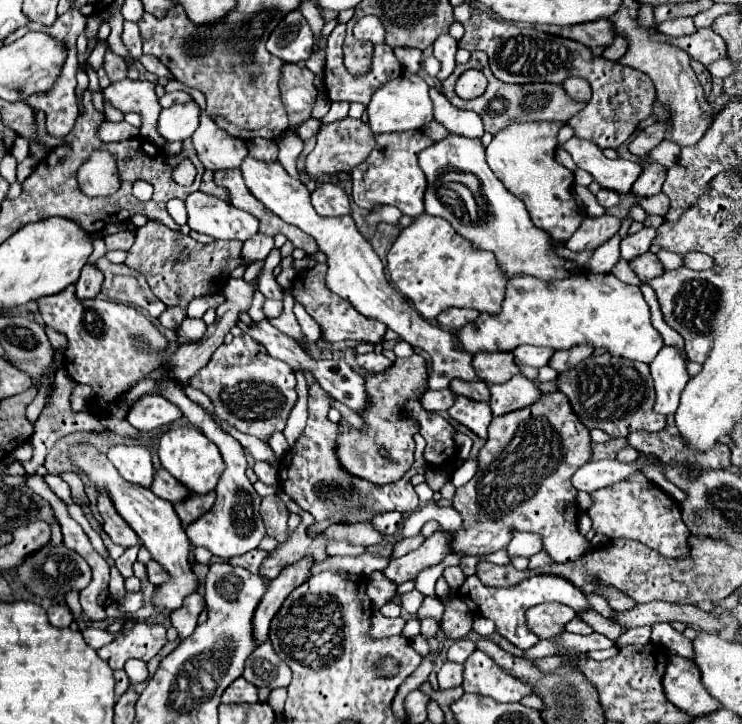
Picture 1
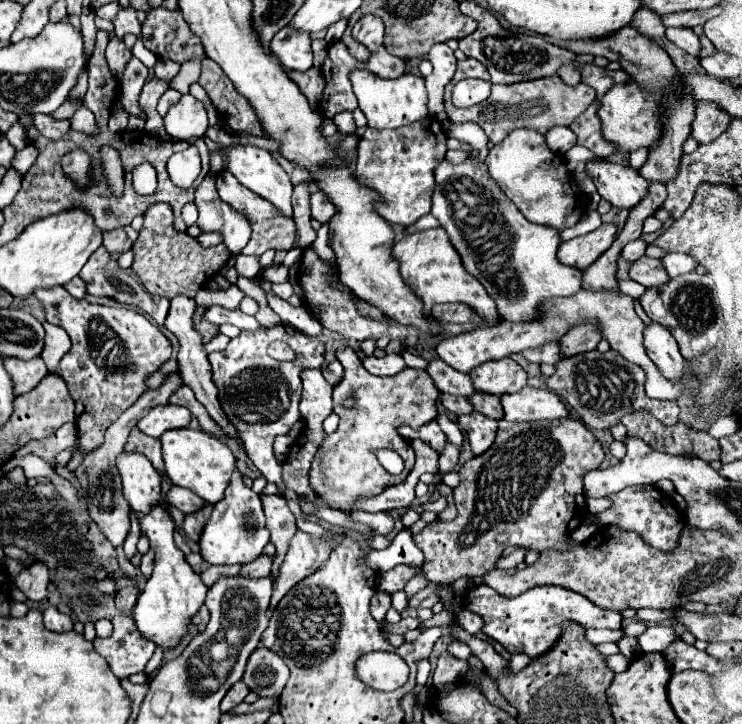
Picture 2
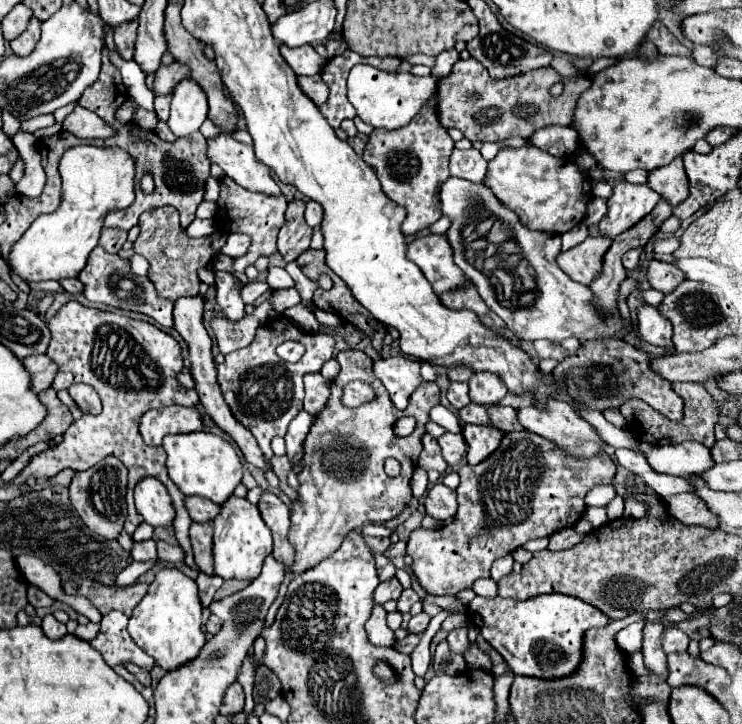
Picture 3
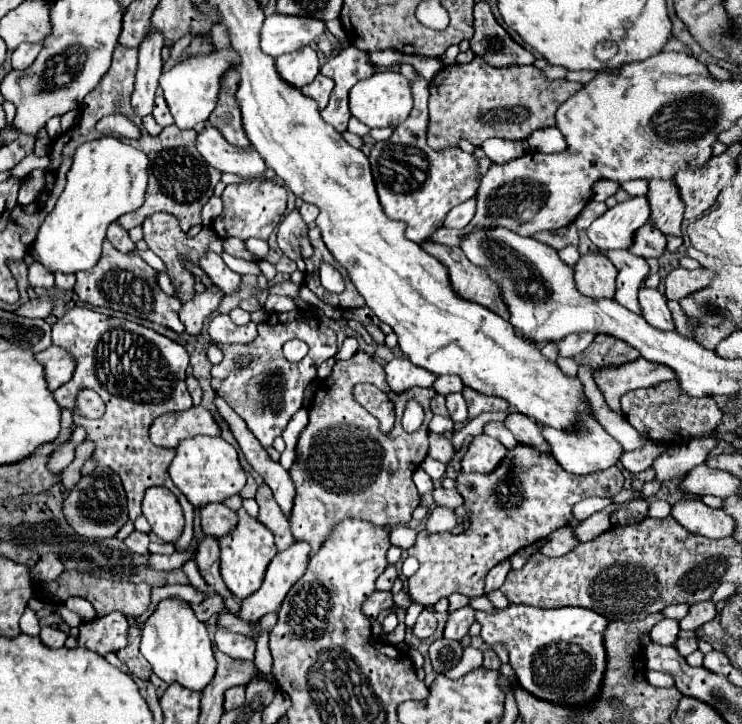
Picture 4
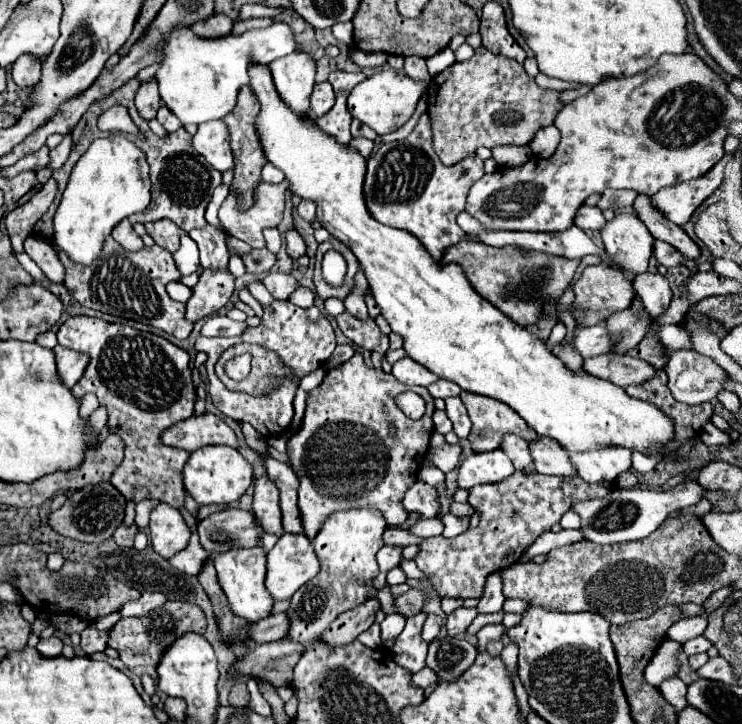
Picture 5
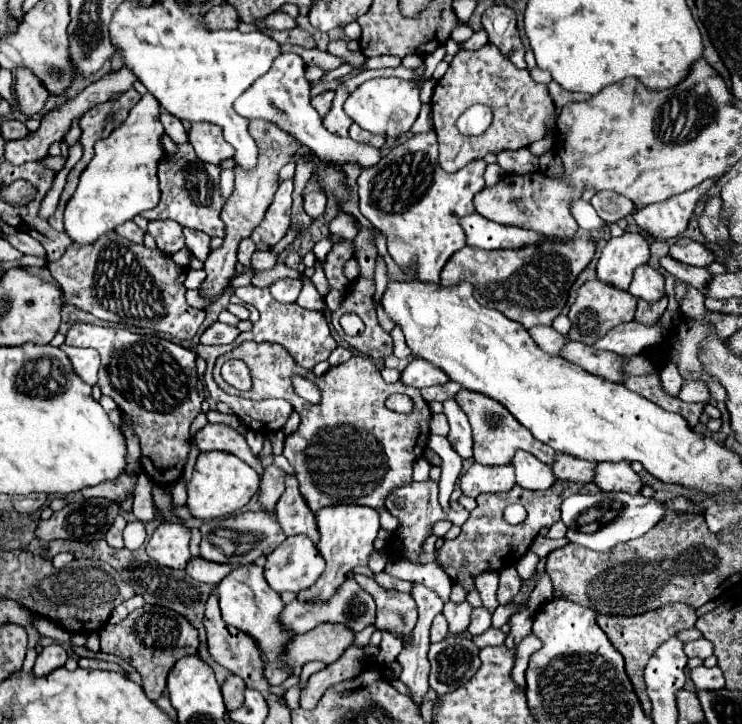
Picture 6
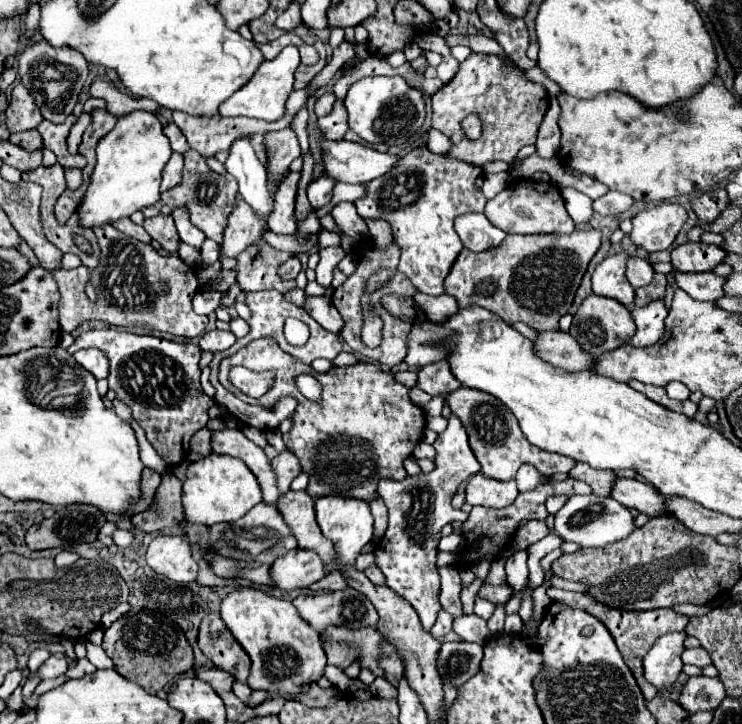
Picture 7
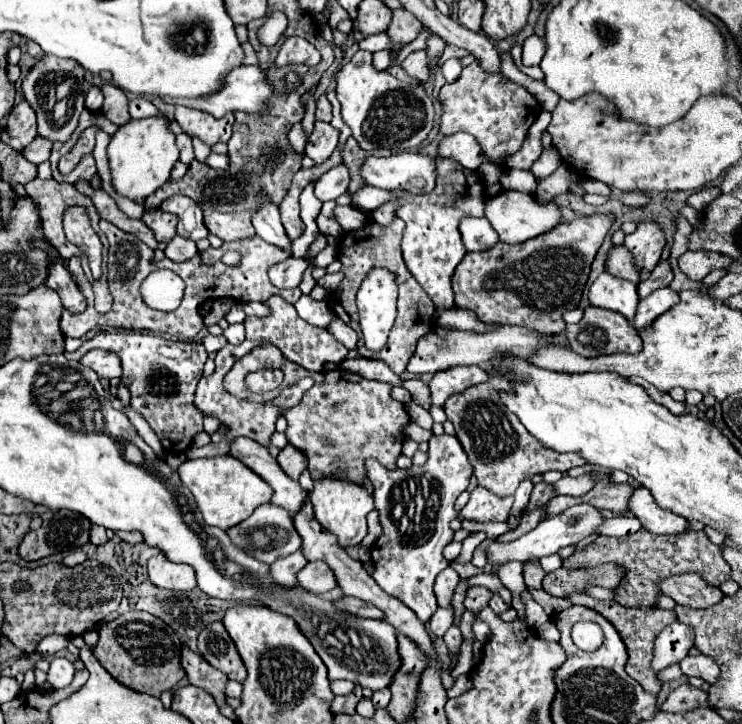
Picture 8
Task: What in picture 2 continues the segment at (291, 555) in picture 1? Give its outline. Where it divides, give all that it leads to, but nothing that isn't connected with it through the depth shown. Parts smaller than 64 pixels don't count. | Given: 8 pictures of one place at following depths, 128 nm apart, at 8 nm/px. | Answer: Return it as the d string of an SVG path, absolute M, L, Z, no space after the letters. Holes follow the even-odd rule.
M260 556L258 560L250 562L250 564L244 564L240 568L240 576L242 578L262 578L262 576L270 576L270 568L272 568L272 556Z

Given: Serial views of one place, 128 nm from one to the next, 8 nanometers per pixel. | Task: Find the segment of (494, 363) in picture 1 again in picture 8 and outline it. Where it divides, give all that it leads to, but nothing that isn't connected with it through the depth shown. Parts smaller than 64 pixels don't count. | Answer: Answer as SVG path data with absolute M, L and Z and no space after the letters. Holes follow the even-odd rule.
M490 378L484 384L450 396L444 406L444 412L456 428L458 440L466 450L480 486L488 488L496 496L512 496L522 480L530 480L532 476L544 474L546 470L558 470L564 474L574 466L586 464L586 460L582 460L582 456L578 454L550 452L548 448L538 444L526 432L520 420L516 420L516 416L504 406L500 392L512 392L510 382L506 382L504 378Z

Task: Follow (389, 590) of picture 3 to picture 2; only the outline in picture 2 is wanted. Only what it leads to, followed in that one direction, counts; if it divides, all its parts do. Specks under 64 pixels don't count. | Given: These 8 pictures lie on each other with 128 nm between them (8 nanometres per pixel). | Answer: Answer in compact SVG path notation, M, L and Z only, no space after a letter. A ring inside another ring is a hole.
M400 564L400 566L396 566L396 568L388 570L388 572L382 572L382 574L378 576L378 590L380 590L380 592L386 592L386 594L400 592L400 590L404 590L406 582L408 582L410 578L414 578L414 574L416 574L416 572L414 572L410 566Z

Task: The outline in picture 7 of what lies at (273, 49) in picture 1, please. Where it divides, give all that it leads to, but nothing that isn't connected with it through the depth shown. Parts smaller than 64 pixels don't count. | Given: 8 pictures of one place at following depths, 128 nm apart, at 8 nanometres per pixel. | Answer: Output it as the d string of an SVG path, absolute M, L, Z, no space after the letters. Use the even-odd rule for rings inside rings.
M286 46L280 56L276 56L270 62L264 62L258 72L250 78L250 84L244 84L234 96L224 100L218 108L220 116L248 116L248 118L260 118L260 120L278 120L284 114L284 104L288 96L292 94L292 84L294 84L294 72L300 64L300 54L296 46ZM316 132L316 138L322 146L326 174L338 182L366 184L378 176L388 174L394 170L394 164L398 164L398 156L394 154L382 154L346 140L328 142L320 132Z

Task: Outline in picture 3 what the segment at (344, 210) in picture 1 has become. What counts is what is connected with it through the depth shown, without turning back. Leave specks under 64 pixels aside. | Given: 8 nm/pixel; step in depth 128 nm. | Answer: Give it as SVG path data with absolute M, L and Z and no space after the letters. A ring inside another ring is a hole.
M308 200L306 202L306 212L304 212L304 216L306 216L306 222L314 228L314 226L320 226L320 222L322 222L322 206L318 204L318 202L314 202L314 200Z

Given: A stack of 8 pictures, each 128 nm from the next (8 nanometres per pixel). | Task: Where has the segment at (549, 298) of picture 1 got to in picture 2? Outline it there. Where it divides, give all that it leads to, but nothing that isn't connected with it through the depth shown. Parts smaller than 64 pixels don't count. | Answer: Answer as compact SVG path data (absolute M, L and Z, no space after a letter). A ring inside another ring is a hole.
M578 290L574 296L570 298L552 298L546 304L542 304L542 312L540 312L540 320L536 322L528 322L528 324L510 324L504 320L498 320L492 326L482 326L478 330L466 332L466 334L458 334L458 336L450 336L446 340L442 340L436 346L438 356L452 366L454 370L462 372L462 374L470 374L476 366L488 362L488 360L500 360L506 358L512 352L522 352L526 348L538 348L542 344L546 344L548 340L560 340L570 328L574 328L580 322L598 322L598 326L602 328L604 338L610 342L610 346L620 352L626 360L642 366L646 372L647 380L645 383L646 394L653 399L658 400L677 400L684 388L688 387L688 383L695 380L693 376L683 376L682 385L676 386L666 380L654 362L648 358L644 344L642 344L642 332L646 328L646 324L638 318L636 310L634 310L634 300L626 294L620 292L586 292L586 290Z

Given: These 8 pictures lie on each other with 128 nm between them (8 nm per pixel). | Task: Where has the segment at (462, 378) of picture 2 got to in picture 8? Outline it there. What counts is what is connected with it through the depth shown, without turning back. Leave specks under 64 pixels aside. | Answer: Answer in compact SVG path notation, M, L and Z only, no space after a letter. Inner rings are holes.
M442 434L442 436L430 438L428 460L418 470L414 470L414 468L388 470L388 468L382 468L382 464L378 464L378 460L368 460L366 472L368 472L368 480L374 486L374 510L378 510L380 524L382 524L382 536L374 542L374 546L370 550L370 556L372 556L374 568L376 568L372 578L384 592L388 592L390 596L398 598L408 608L412 608L422 622L428 622L430 616L434 614L434 610L438 608L436 596L432 592L434 580L450 564L444 558L442 550L454 538L454 530L450 528L450 522L458 516L458 512L454 510L454 502L468 488L470 476L472 476L472 466L468 462L468 456L462 450L462 444L458 442L456 436Z

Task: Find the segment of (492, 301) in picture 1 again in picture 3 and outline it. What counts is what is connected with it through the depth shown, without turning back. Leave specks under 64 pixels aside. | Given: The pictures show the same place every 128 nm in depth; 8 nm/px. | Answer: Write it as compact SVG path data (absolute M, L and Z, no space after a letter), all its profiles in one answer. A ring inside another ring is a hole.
M430 234L426 238L416 238L412 244L408 244L408 258L420 266L424 276L434 286L436 294L468 282L452 260L452 248L446 236Z

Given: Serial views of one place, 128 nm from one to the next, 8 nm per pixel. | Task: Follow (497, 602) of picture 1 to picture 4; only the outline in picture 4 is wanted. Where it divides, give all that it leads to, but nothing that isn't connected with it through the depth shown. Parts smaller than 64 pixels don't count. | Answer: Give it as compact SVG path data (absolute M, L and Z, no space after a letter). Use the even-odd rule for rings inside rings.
M512 604L496 614L476 612L476 620L482 624L484 642L502 642L508 646L510 664L516 670L518 684L532 696L568 708L584 708L590 700L596 700L606 670L602 636L608 620L604 616L586 608L542 610Z

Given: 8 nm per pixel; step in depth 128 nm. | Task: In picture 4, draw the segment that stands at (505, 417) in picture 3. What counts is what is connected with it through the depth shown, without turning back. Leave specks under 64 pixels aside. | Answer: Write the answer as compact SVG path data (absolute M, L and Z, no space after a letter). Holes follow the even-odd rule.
M512 412L506 420L504 420L506 428L514 434L514 438L520 444L528 444L532 448L536 448L540 454L552 454L550 452L550 444L546 444L540 428L536 426L536 422L532 422L528 416L522 416L520 412Z

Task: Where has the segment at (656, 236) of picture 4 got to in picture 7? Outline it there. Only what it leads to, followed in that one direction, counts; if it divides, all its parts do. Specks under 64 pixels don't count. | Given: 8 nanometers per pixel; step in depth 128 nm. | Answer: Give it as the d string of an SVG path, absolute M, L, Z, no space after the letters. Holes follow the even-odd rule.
M676 272L676 284L678 284L678 288L682 288L694 300L716 302L718 298L724 296L724 292L722 292L724 282L726 282L726 278L716 276L714 272L702 272L702 274Z

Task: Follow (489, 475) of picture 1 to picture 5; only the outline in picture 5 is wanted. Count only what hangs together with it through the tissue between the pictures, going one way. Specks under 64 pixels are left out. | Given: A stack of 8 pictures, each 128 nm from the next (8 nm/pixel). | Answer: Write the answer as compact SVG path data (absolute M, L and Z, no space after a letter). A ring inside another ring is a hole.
M514 472L500 484L476 486L470 490L468 502L478 508L478 526L450 540L444 540L442 536L426 538L420 544L420 554L416 558L418 568L434 578L434 588L440 598L480 598L490 574L516 564L526 548L532 546L542 532L548 532L554 524L560 522L562 514L574 500L596 498L596 490L600 488L614 488L614 484L586 484L578 476L562 478L542 476L538 472L530 476ZM408 590L402 596L394 596L394 606L396 606L398 614L402 614L404 618L410 618L422 610L424 600L426 600L426 596L420 590Z

